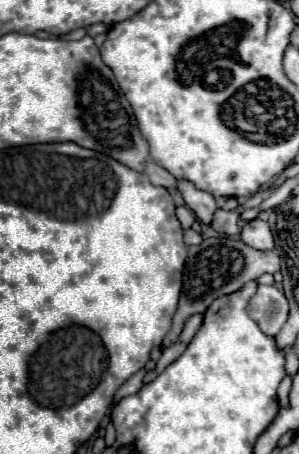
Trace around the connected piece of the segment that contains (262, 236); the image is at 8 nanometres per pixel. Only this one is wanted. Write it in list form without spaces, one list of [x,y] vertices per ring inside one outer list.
[[[255,218],[241,228],[241,240],[255,250],[273,250],[273,234],[267,222]]]

